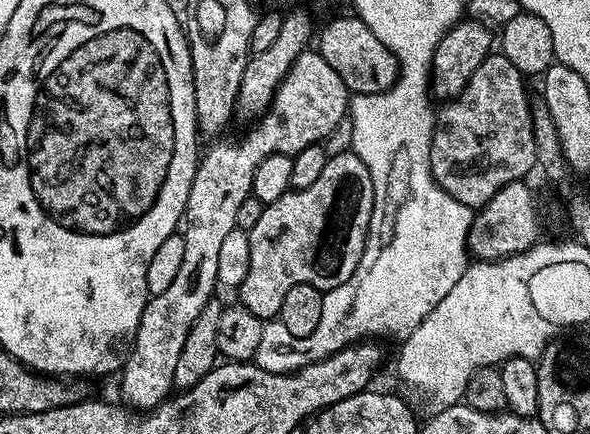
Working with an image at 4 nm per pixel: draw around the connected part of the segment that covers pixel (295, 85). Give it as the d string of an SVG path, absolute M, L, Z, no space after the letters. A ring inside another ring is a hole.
M308 49L289 69L289 73L281 81L277 93L271 98L271 106L264 115L260 115L252 131L247 131L236 143L223 143L215 141L211 147L202 152L199 168L195 170L193 185L189 189L189 201L187 202L187 214L185 226L181 234L185 241L185 257L181 257L180 267L173 273L173 277L167 280L162 289L156 290L148 298L145 309L141 313L141 321L137 325L131 340L131 350L126 363L121 368L123 380L119 383L119 391L123 394L122 402L128 408L140 413L152 411L159 406L164 399L172 394L175 382L173 373L177 370L177 356L181 354L181 348L185 345L185 337L189 337L189 329L193 321L205 309L205 305L216 294L215 287L220 286L219 262L221 261L221 244L225 237L229 237L231 231L236 230L237 208L241 201L245 201L251 194L253 185L253 173L265 157L274 155L295 156L298 151L305 149L314 143L322 144L327 134L345 118L349 111L349 92L345 81L337 77L333 65L325 61L318 50Z

